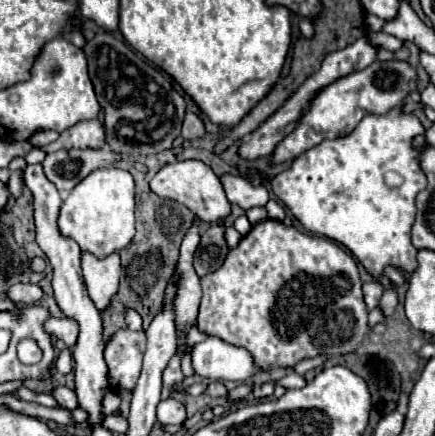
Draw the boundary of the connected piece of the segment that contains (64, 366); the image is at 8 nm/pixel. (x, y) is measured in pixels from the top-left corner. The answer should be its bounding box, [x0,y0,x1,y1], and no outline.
[55,340,73,374]

